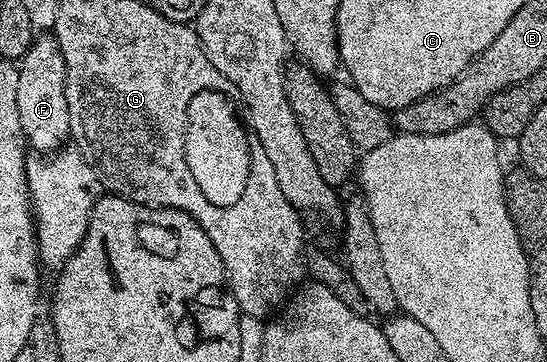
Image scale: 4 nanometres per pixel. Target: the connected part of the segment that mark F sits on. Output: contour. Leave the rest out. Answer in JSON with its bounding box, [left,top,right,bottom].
[16,33,70,153]

